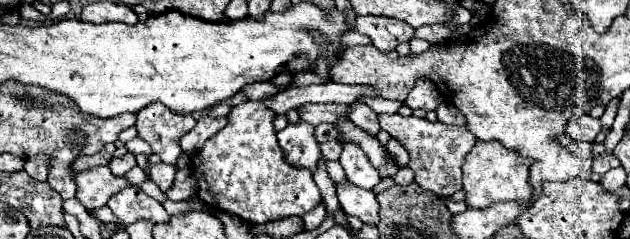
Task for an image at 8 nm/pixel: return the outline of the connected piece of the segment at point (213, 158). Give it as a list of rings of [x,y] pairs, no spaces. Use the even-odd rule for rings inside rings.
[[[246,101],[232,107],[228,125],[212,135],[202,151],[192,157],[198,193],[204,203],[238,215],[246,223],[268,223],[290,215],[302,217],[322,201],[312,171],[286,163],[276,139],[274,119],[276,113],[262,101]]]

